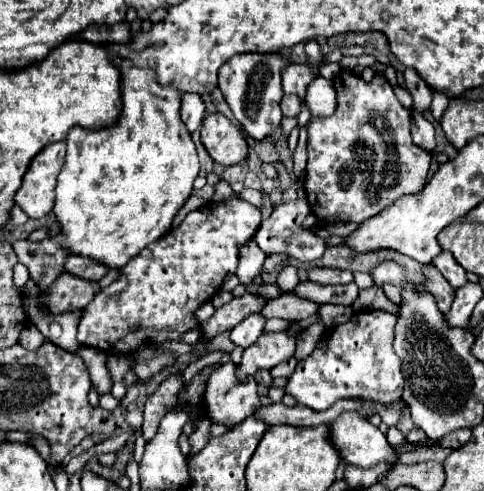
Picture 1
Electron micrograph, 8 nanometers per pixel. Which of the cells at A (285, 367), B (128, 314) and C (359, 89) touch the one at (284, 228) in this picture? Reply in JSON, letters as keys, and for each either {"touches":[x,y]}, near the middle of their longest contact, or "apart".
{"A":"apart","B":{"touches":[257,229]},"C":{"touches":[308,202]}}

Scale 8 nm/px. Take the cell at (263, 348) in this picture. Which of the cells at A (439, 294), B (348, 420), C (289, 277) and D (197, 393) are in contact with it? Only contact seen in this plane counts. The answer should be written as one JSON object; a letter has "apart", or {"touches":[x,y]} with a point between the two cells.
{"A":"apart","B":"apart","C":"apart","D":"apart"}

